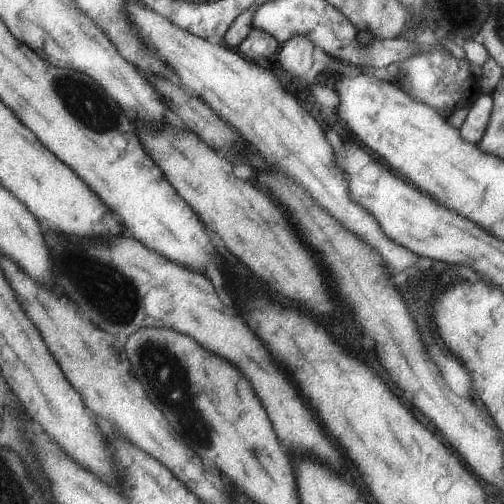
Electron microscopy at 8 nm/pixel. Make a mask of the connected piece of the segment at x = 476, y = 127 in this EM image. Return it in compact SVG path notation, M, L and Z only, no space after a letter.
M491 93L480 94L469 106L468 115L459 128L463 139L470 144L479 144L490 122L494 100Z

